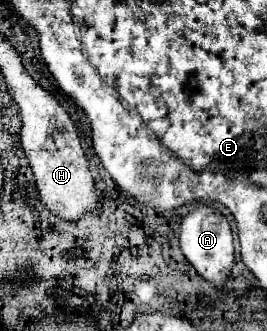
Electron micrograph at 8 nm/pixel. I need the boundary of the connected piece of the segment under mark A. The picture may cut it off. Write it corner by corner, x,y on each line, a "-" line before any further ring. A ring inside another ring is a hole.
200,206
192,210
180,222
180,248
186,260
196,268
196,272
214,286
220,286
228,280
230,268
234,264
234,244
232,230
228,220
212,206

